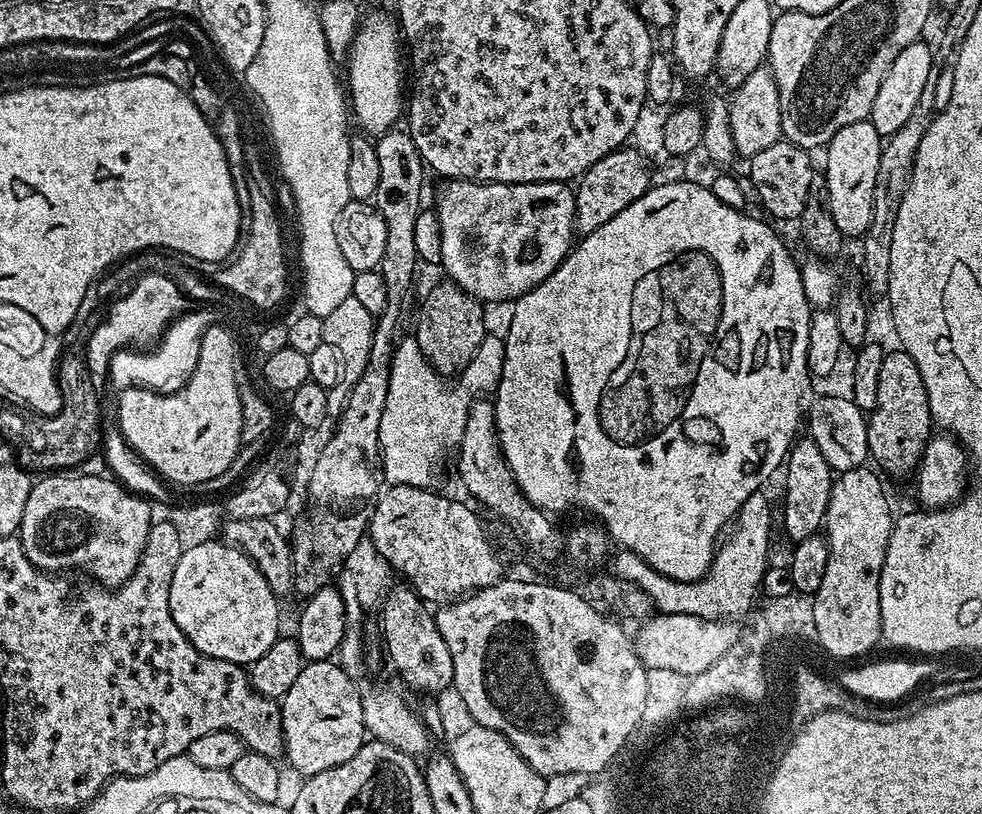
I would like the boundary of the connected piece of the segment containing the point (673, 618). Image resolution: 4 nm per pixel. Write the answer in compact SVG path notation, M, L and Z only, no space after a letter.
M660 614L655 618L641 623L640 633L634 636L636 652L647 669L677 668L683 673L701 673L730 650L738 635L737 625L732 620L707 620L690 614Z

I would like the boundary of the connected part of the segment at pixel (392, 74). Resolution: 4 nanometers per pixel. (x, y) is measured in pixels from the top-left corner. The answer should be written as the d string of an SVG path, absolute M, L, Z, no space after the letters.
M372 12L363 17L359 23L356 37L346 57L348 64L348 82L346 78L346 90L350 95L350 110L354 120L365 133L383 134L397 127L396 119L401 119L406 108L406 68L400 65L400 52L402 56L402 33L397 21L391 15L384 12Z

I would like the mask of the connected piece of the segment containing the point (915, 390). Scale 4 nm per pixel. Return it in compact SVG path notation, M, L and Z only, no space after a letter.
M895 350L896 352L889 351L884 357L882 362L882 374L878 374L878 402L876 403L876 409L867 417L868 422L868 455L874 461L876 459L875 467L877 469L885 468L892 476L904 476L907 474L915 473L921 456L924 455L924 448L927 446L928 441L932 439L934 435L934 421L930 414L930 402L926 398L926 386L922 382L922 374L918 374L918 366L914 366L914 358L910 358L910 354L906 354L902 350Z

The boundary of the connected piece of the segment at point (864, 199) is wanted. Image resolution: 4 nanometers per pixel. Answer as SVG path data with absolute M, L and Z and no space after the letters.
M871 119L850 122L850 126L842 126L842 130L838 130L838 134L834 134L834 138L827 145L829 161L822 175L824 181L828 183L828 209L838 230L845 238L852 238L852 236L860 238L870 226L871 215L874 211L871 194L877 177L881 145L882 137L878 134L878 130L874 130Z

